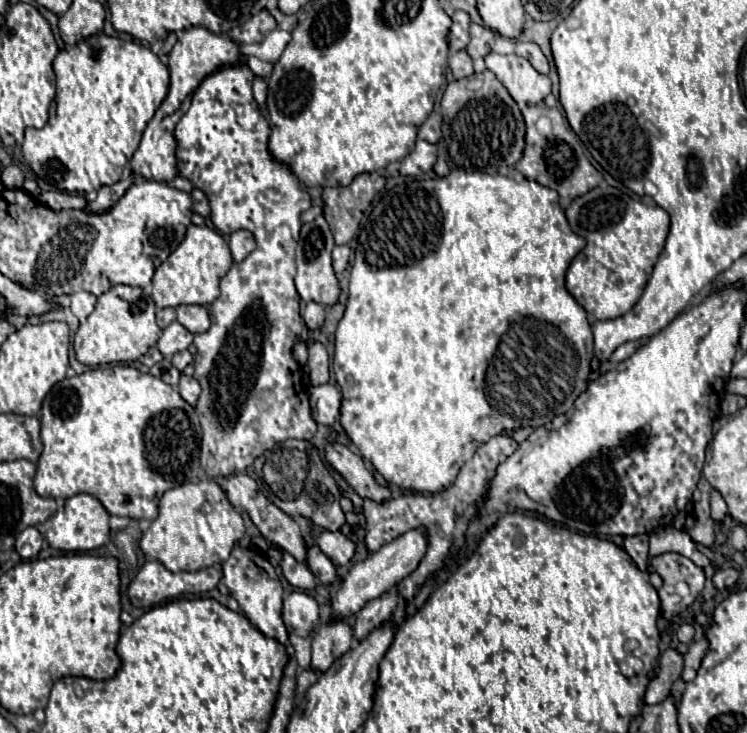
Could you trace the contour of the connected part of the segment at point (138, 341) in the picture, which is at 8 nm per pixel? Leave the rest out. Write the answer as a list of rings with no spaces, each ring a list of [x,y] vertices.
[[[113,286],[97,298],[95,310],[79,326],[73,348],[81,364],[99,366],[109,362],[135,362],[139,360],[161,336],[155,320],[155,302],[141,288]]]

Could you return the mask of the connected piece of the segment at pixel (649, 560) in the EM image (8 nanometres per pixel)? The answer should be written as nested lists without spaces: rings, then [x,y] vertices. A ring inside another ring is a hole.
[[[637,534],[637,536],[627,536],[623,540],[623,546],[627,550],[627,554],[633,558],[633,562],[637,564],[639,570],[647,572],[647,574],[659,574],[663,580],[663,586],[659,588],[659,598],[661,598],[661,606],[663,606],[663,622],[665,622],[665,630],[671,630],[671,622],[675,616],[679,616],[681,612],[685,612],[701,594],[703,586],[705,586],[705,572],[703,568],[695,566],[689,558],[675,554],[675,552],[665,552],[659,556],[651,556],[649,554],[649,536],[647,534]]]

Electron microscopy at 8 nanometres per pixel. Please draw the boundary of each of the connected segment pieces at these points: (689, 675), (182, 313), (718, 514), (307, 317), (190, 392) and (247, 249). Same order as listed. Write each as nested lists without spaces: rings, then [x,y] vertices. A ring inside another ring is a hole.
[[[701,638],[701,640],[693,642],[689,646],[689,650],[685,652],[685,668],[683,668],[683,676],[681,676],[685,682],[695,678],[695,674],[697,674],[697,670],[701,666],[701,660],[707,654],[707,648],[709,648],[709,642],[705,638]]]
[[[177,306],[177,322],[193,334],[203,334],[211,326],[205,306]]]
[[[713,492],[713,496],[711,496],[711,518],[717,524],[721,524],[721,520],[725,518],[725,514],[727,514],[727,504],[719,496],[719,492]]]
[[[307,304],[305,308],[305,314],[303,314],[303,320],[305,320],[305,326],[309,330],[317,330],[323,326],[323,306],[321,304]]]
[[[181,376],[181,380],[179,380],[179,394],[181,394],[181,398],[187,402],[187,404],[191,404],[191,406],[195,406],[197,404],[197,398],[199,398],[199,394],[201,394],[201,386],[199,386],[199,382],[195,380],[195,378],[189,378],[189,376]]]
[[[237,230],[229,238],[229,248],[231,248],[231,254],[233,254],[235,262],[245,260],[255,250],[255,246],[257,246],[255,236],[249,230]]]

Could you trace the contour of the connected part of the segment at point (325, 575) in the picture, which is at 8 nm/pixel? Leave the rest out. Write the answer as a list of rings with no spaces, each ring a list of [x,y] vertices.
[[[315,544],[309,546],[307,552],[309,552],[309,556],[307,556],[307,566],[311,568],[311,572],[313,572],[323,584],[331,584],[331,582],[335,580],[335,576],[337,576],[333,562],[331,562]]]

